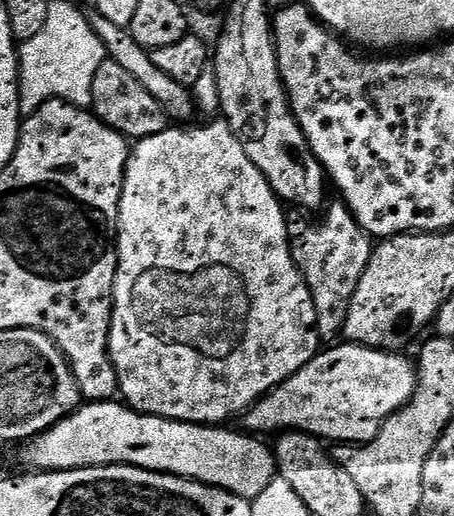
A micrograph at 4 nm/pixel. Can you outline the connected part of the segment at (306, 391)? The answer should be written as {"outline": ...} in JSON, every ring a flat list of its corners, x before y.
{"outline":[[348,342,329,346,326,350,318,351,317,357,303,370,295,373,290,380,283,381,278,388,268,392,262,400,258,400,248,412,244,413,244,427,253,434,273,432,280,434,290,430,308,432,322,441,337,440,341,444,366,444,379,434,383,422,391,418,401,407,412,398,417,389,417,370,414,361,401,356,397,352,382,352,380,348,364,348,362,344]]}

